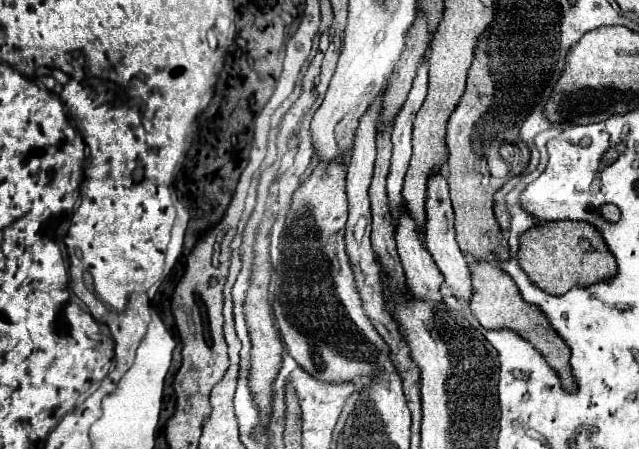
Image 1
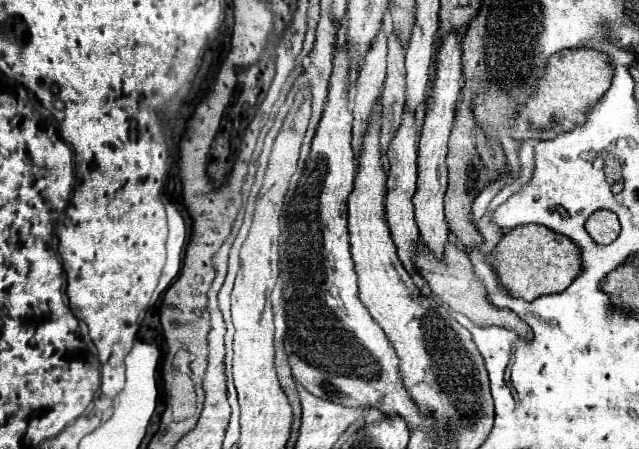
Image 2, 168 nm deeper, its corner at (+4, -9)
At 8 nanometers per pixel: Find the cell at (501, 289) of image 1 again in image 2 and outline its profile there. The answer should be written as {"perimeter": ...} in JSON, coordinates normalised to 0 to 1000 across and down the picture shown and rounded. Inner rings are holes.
{"perimeter":[[[709,541],[700,546],[696,555],[696,581],[684,581],[668,550],[656,546],[656,563],[649,568],[649,590],[659,608],[659,617],[671,630],[678,657],[684,657],[700,684],[706,684],[715,697],[725,697],[728,706],[734,706],[740,719],[750,724],[778,724],[778,728],[793,728],[800,737],[806,737],[815,755],[831,755],[831,733],[822,724],[818,710],[812,710],[803,693],[775,684],[765,666],[762,666],[762,648],[759,639],[746,626],[746,612],[737,595],[737,581],[731,577],[731,563],[725,559],[725,550],[715,550]]]}

